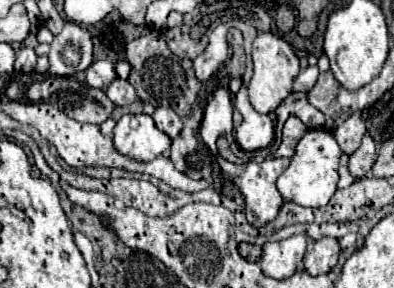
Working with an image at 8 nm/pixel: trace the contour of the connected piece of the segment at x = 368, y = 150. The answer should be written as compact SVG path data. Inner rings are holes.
M364 135L362 145L350 155L350 175L354 179L368 177L372 173L372 165L376 161L376 147L370 135Z

